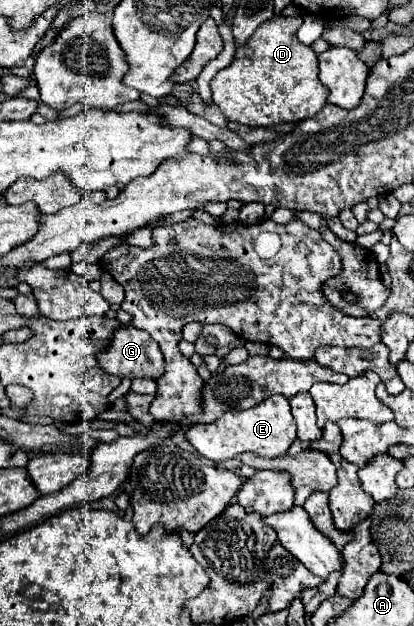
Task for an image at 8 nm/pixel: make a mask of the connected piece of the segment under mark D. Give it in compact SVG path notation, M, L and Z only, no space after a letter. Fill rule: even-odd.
M272 16L236 50L232 64L212 78L212 100L228 120L270 128L280 122L296 124L320 112L326 104L328 88L318 80L316 52L296 38L300 24L300 16Z

